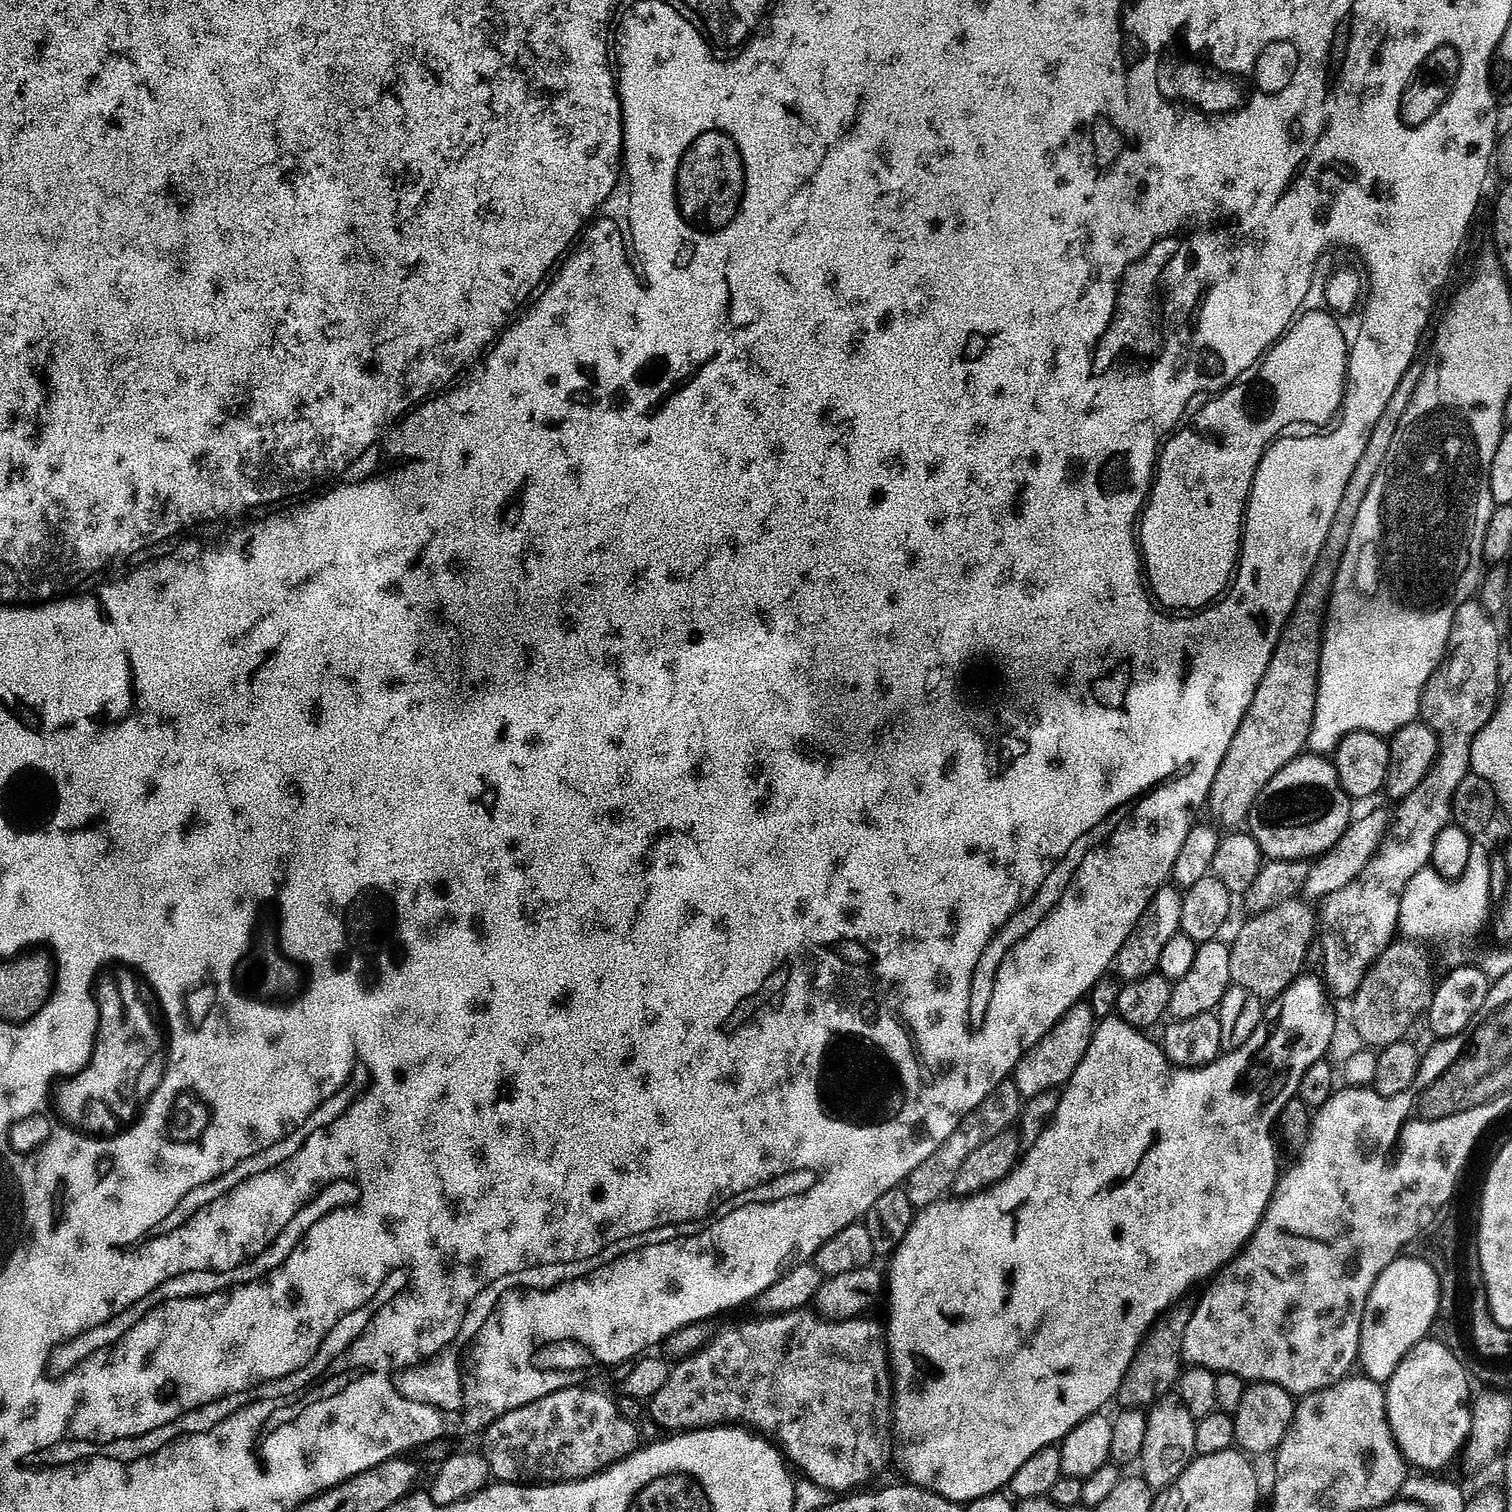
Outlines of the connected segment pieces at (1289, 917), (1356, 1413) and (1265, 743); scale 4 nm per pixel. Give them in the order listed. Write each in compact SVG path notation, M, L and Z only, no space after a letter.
M1293 898L1265 912L1257 912L1251 919L1230 944L1232 983L1244 987L1263 1002L1275 1002L1301 979L1303 972L1300 971L1308 960L1312 939L1315 941L1318 936L1318 912L1307 899Z
M1352 1374L1339 1380L1334 1386L1322 1391L1320 1402L1330 1404L1332 1414L1342 1420L1352 1420L1362 1424L1362 1432L1370 1432L1372 1450L1376 1454L1376 1482L1370 1482L1370 1506L1377 1510L1382 1506L1393 1503L1401 1495L1403 1484L1410 1477L1410 1465L1400 1452L1394 1434L1388 1425L1388 1397L1383 1383L1368 1379L1363 1374Z
M1263 684L1258 688L1208 793L1208 807L1226 830L1239 829L1249 821L1253 806L1270 779L1281 775L1286 764L1309 745L1315 720L1316 692L1270 685Z

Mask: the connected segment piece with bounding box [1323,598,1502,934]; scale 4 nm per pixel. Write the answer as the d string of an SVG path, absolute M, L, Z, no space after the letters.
M1470 599L1457 610L1444 662L1430 678L1424 696L1420 700L1419 719L1427 723L1437 735L1440 748L1438 758L1427 777L1395 807L1397 808L1396 816L1394 812L1393 826L1389 829L1389 835L1380 845L1374 858L1366 864L1366 868L1348 886L1344 886L1342 890L1334 891L1332 895L1324 898L1323 902L1328 906L1330 926L1340 928L1344 924L1344 920L1350 920L1350 918L1372 918L1372 920L1376 918L1376 920L1384 920L1384 924L1372 924L1372 926L1378 926L1378 930L1382 930L1378 934L1388 934L1386 930L1392 928L1390 922L1399 920L1401 898L1408 882L1414 875L1429 867L1436 838L1451 823L1453 798L1457 794L1458 786L1471 773L1473 740L1479 731L1491 722L1501 698L1500 628L1496 624L1498 624L1497 621L1484 611L1479 599Z

